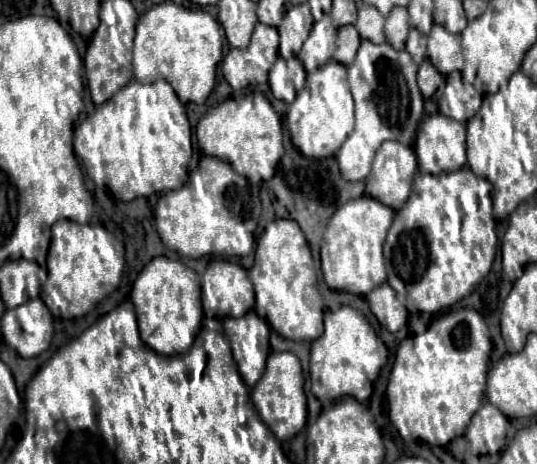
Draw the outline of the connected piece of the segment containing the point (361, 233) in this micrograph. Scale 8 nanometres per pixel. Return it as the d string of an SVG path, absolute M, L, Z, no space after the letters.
M369 195L341 205L327 223L321 245L321 269L329 289L367 295L387 279L383 243L395 211Z

